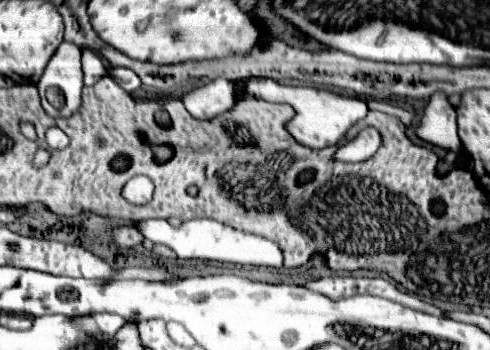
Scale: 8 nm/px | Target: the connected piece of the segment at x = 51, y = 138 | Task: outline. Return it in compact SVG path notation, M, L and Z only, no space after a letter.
M53 127L46 131L46 143L49 148L61 150L68 146L70 139L57 127Z

